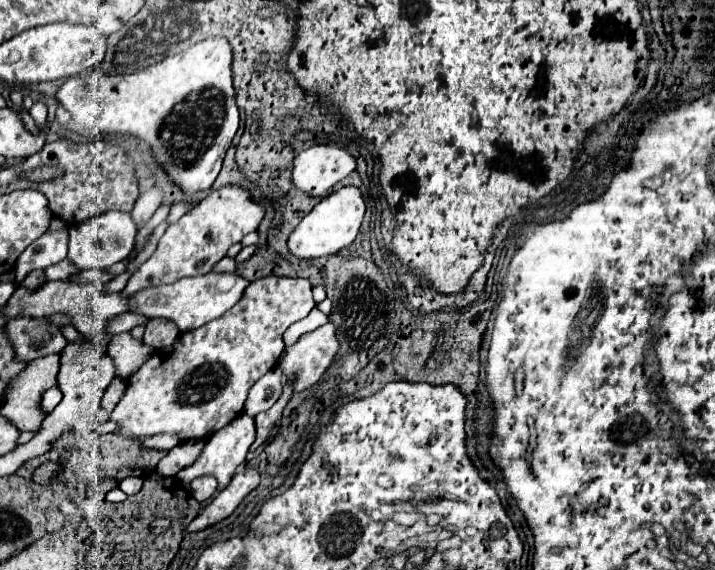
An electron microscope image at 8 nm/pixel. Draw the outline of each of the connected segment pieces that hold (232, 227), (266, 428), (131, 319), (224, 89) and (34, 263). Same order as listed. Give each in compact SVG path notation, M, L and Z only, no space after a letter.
M223 186L195 204L185 216L181 216L175 224L171 224L163 238L157 244L157 250L151 258L139 266L139 270L129 278L127 286L121 290L121 296L135 294L147 286L171 284L185 276L199 276L211 272L213 264L219 262L231 244L241 242L241 238L249 232L255 232L261 218L263 206L255 204L249 198L249 192L237 186Z
M287 384L287 386L283 388L283 396L277 400L277 404L275 404L271 410L261 412L259 416L255 416L255 428L257 428L257 440L255 440L255 444L257 444L257 446L253 446L253 450L259 448L259 444L271 440L271 438L277 434L277 420L281 418L281 410L283 410L283 406L287 404L291 392L293 392L293 390L291 390L291 386Z
M124 313L109 321L106 327L112 335L115 335L129 332L135 326L144 325L148 320L139 314Z
M207 38L181 54L167 56L163 62L133 74L109 76L95 68L91 74L65 80L57 92L57 100L87 136L129 134L149 144L153 158L161 164L171 182L187 196L211 188L221 170L225 152L239 128L239 108L235 104L231 80L231 46L225 38Z
M45 232L41 238L37 238L31 246L23 250L23 254L17 260L17 276L15 282L19 284L27 272L35 268L47 268L51 264L61 262L67 256L67 232Z

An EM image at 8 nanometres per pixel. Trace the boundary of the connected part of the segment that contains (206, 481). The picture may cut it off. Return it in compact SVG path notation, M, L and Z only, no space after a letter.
M213 476L197 477L191 482L191 494L199 502L209 500L215 490L217 490L217 480Z

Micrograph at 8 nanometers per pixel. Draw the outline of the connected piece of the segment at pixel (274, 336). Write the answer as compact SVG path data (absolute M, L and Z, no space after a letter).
M257 278L245 288L241 298L243 300L239 300L229 312L225 312L217 320L211 320L197 330L183 332L169 348L153 352L151 358L135 374L131 374L131 378L127 378L121 400L109 412L109 422L115 422L119 426L119 434L137 440L155 434L173 434L183 436L185 440L203 440L235 420L235 416L239 416L249 388L263 374L277 366L279 356L285 348L283 332L293 322L305 318L315 306L315 300L311 296L311 284L305 278Z

